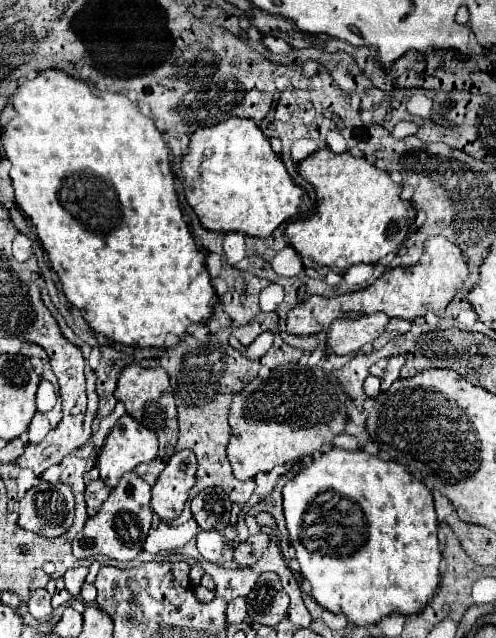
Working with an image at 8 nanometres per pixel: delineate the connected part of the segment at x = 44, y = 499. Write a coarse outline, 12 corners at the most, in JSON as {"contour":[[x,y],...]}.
{"contour":[[64,483],[26,491],[18,525],[54,539],[74,521]]}

